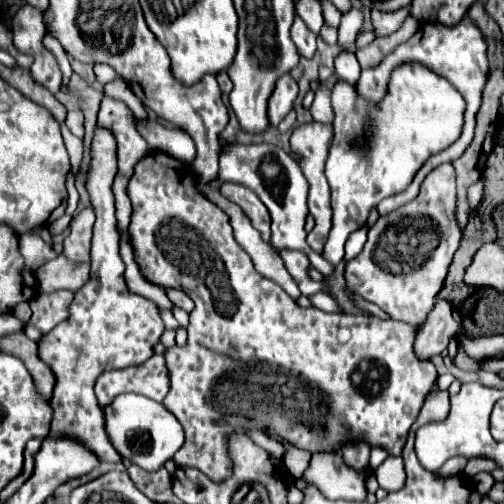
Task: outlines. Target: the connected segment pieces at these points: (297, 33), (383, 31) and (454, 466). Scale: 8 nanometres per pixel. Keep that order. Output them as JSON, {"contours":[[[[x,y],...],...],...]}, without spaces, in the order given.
{"contours":[[[[300,17],[294,19],[290,35],[292,35],[292,41],[294,41],[298,53],[306,59],[312,59],[312,55],[316,51],[316,35],[312,31],[308,31],[308,27],[304,25],[304,21]]],[[[404,7],[400,11],[394,11],[394,13],[380,13],[380,11],[372,11],[372,23],[374,23],[374,31],[378,37],[382,35],[390,35],[394,33],[402,23],[404,19],[410,15],[410,7]]],[[[453,457],[452,459],[449,459],[441,468],[439,468],[436,473],[439,476],[452,476],[452,475],[458,475],[461,473],[468,460],[464,457]]]]}

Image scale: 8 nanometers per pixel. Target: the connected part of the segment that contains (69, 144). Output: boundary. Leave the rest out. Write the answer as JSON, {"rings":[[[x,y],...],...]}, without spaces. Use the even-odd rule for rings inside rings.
{"rings":[[[70,131],[62,133],[64,141],[66,141],[66,149],[70,153],[70,161],[72,161],[72,175],[76,177],[80,171],[80,163],[82,163],[82,139],[74,137]]]}

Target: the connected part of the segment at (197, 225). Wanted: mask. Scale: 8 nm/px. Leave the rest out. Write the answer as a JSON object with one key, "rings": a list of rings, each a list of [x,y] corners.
{"rings":[[[152,151],[136,165],[130,185],[128,185],[128,195],[132,199],[132,221],[128,225],[128,233],[130,233],[132,247],[134,247],[134,261],[138,263],[140,273],[150,283],[156,283],[160,287],[174,287],[174,289],[188,293],[196,305],[194,311],[190,313],[188,345],[186,347],[175,345],[166,351],[166,365],[170,369],[170,393],[166,395],[164,405],[176,415],[176,419],[182,423],[184,433],[186,433],[184,447],[174,455],[176,465],[194,467],[194,469],[202,471],[204,475],[208,475],[212,481],[220,483],[220,481],[228,479],[228,475],[232,475],[232,459],[228,455],[228,437],[232,433],[248,435],[254,429],[264,431],[264,427],[272,427],[272,431],[276,431],[276,435],[280,435],[280,439],[288,439],[288,443],[292,443],[292,447],[300,447],[308,453],[340,453],[342,443],[348,443],[348,441],[350,443],[364,441],[370,447],[382,447],[388,455],[402,453],[402,447],[408,437],[408,429],[416,421],[416,417],[422,409],[424,397],[438,377],[432,361],[418,359],[412,349],[414,333],[416,333],[414,325],[394,321],[394,319],[380,319],[374,315],[344,315],[344,313],[336,315],[336,313],[324,313],[316,307],[310,307],[310,309],[300,307],[280,285],[264,279],[254,269],[248,253],[232,237],[232,227],[230,227],[226,213],[222,209],[218,209],[214,203],[206,201],[196,191],[196,175],[192,173],[192,167],[172,159],[164,151]]]}

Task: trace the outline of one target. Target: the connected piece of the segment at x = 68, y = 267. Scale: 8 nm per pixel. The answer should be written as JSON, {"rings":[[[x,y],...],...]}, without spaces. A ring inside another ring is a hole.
{"rings":[[[58,255],[56,259],[48,261],[36,273],[38,287],[44,293],[52,293],[56,289],[78,291],[86,283],[88,277],[90,277],[88,263],[80,263],[80,267],[72,267],[72,263],[68,263],[68,259],[64,259],[64,255]]]}

